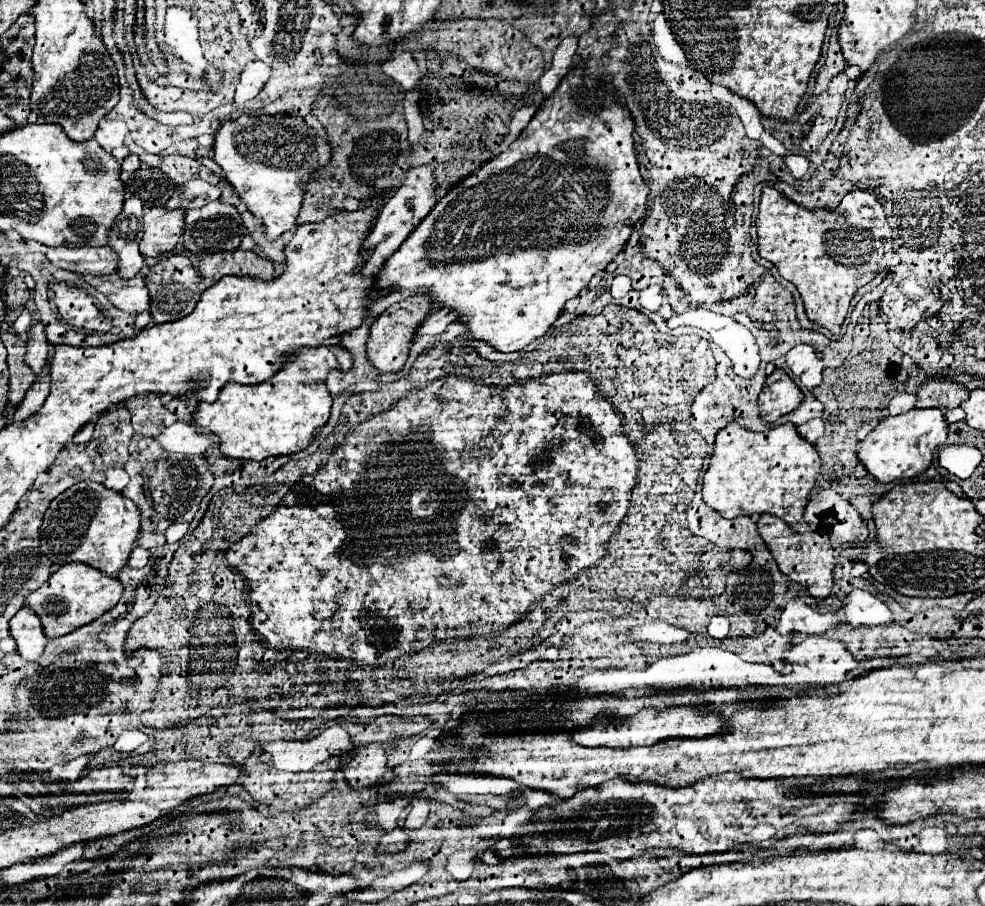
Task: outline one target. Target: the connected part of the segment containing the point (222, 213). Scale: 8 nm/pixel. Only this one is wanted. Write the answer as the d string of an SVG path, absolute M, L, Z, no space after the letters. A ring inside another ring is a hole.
M210 202L202 208L186 210L184 248L192 254L206 256L210 252L236 250L246 234L238 210L230 204Z

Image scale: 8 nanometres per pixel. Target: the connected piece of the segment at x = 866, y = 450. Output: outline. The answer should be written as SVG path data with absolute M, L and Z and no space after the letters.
M938 408L910 410L900 416L888 416L880 420L880 424L860 442L858 458L866 466L866 470L878 482L894 482L908 480L920 476L928 470L934 460L934 452L944 444L948 436L948 422Z

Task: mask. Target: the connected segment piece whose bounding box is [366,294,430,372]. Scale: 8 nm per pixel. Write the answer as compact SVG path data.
M412 294L406 300L392 304L384 314L380 314L376 322L370 326L370 336L366 346L368 362L372 362L372 366L376 366L380 372L400 372L408 358L408 348L414 338L414 330L430 314L428 310L430 310L428 298L420 294Z

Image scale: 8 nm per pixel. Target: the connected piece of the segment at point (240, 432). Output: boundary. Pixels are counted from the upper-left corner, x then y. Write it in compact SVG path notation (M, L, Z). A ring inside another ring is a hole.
M318 346L296 350L286 356L282 370L272 380L244 386L228 384L214 404L198 402L192 420L196 426L220 438L220 454L226 458L264 460L266 456L294 454L304 450L330 416L332 398L326 390L326 376L332 368L348 370L352 356L342 346Z

